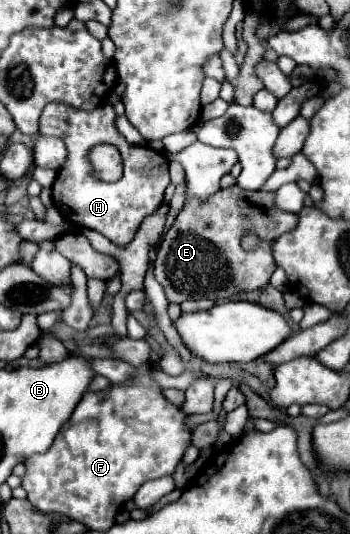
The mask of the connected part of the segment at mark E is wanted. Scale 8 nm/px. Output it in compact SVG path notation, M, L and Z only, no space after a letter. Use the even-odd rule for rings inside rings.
M238 183L220 189L206 201L186 195L184 207L172 227L164 233L156 255L156 281L164 287L170 303L186 299L222 301L240 291L256 291L268 285L276 265L270 243L298 223L296 213L286 213L274 205L272 191L246 191ZM244 231L256 231L264 241L254 251L240 247Z

